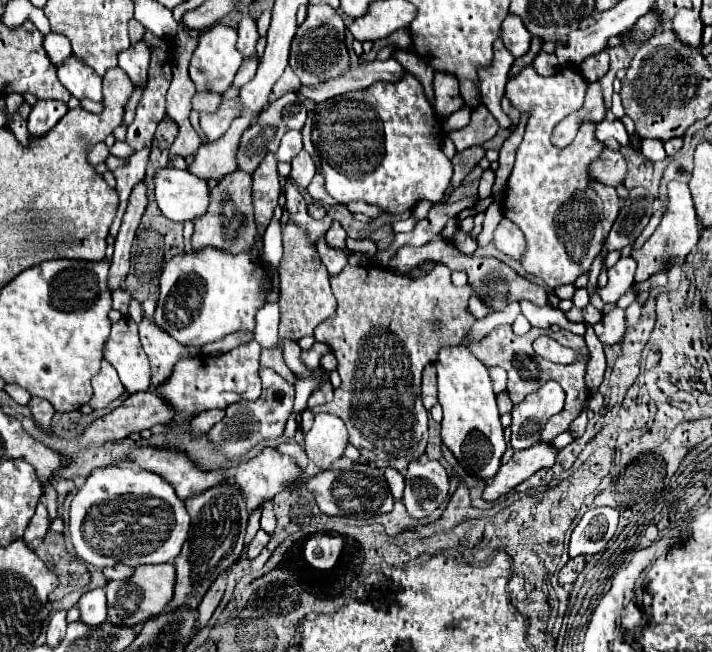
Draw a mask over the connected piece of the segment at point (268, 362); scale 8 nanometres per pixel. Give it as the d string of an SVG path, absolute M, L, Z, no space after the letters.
M278 348L278 350L262 350L260 366L268 366L268 368L276 370L282 378L286 378L292 384L296 382L296 374L286 366L286 362L282 358L282 348Z

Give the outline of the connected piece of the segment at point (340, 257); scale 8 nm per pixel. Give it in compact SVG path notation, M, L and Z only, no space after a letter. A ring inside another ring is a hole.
M320 238L320 242L316 242L316 248L318 248L318 254L324 262L324 266L328 268L330 276L336 276L342 272L342 268L348 264L348 250L336 250L336 248L330 248L326 244L324 238Z

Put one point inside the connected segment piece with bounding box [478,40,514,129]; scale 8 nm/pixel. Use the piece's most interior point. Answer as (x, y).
(493, 78)

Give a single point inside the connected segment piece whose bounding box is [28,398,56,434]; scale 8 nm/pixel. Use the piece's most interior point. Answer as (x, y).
(42, 411)

